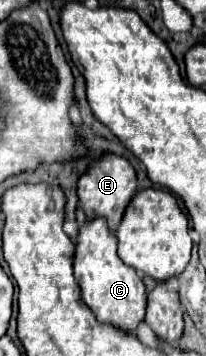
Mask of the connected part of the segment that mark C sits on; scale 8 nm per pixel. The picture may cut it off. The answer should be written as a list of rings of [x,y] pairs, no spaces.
[[[97,216],[83,220],[83,224],[79,226],[79,232],[75,236],[73,270],[81,286],[81,296],[85,304],[95,312],[99,322],[111,322],[123,330],[135,332],[145,314],[145,286],[135,276],[135,270],[117,256],[117,240],[109,230],[105,218]]]

